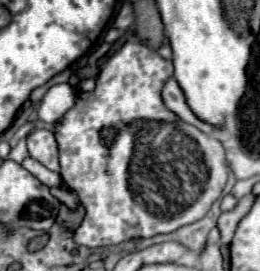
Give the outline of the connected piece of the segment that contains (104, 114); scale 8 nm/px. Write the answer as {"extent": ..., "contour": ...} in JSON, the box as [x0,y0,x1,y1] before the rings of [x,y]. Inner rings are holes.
{"extent":[54,37,228,247],"contour":[[[136,37],[126,41],[122,49],[106,61],[94,91],[82,93],[76,99],[76,105],[56,121],[54,137],[58,143],[62,179],[68,189],[78,193],[86,209],[86,217],[74,233],[78,245],[106,247],[134,237],[172,233],[182,225],[202,219],[222,195],[228,179],[224,147],[218,139],[184,123],[164,105],[162,87],[170,77],[172,59],[160,57]]]}

